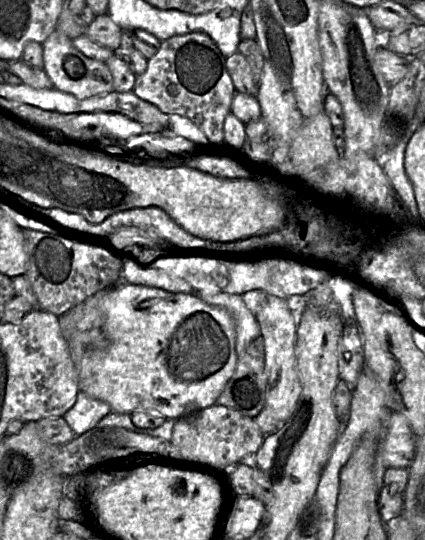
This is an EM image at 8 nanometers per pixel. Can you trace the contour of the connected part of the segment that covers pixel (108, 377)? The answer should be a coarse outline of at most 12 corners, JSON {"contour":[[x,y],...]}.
{"contour":[[121,281],[59,317],[112,412],[210,407],[232,317]]}

